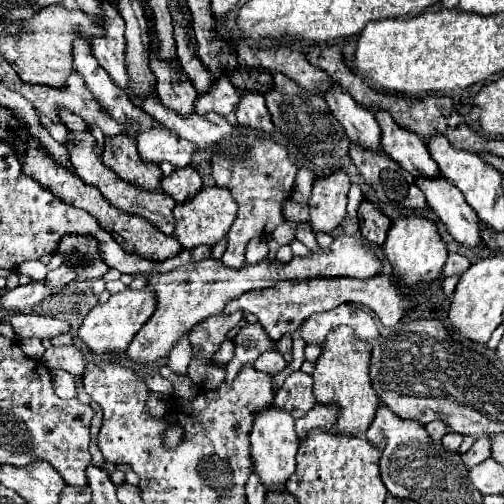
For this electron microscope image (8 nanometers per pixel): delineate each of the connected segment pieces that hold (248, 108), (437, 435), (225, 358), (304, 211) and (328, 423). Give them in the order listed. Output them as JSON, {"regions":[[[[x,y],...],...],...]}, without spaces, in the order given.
{"regions":[[[[242,92],[238,102],[236,120],[242,126],[250,126],[262,132],[272,132],[274,124],[270,120],[270,114],[264,104],[264,96],[258,92]]],[[[430,422],[430,424],[426,424],[426,430],[428,430],[428,434],[434,442],[442,440],[442,436],[448,434],[448,426],[442,424],[442,422]]],[[[226,340],[220,348],[218,348],[218,352],[214,354],[214,362],[218,362],[218,364],[228,364],[230,362],[230,358],[232,358],[232,354],[234,354],[234,344],[232,344],[232,340]]],[[[288,198],[282,206],[282,216],[286,220],[292,220],[292,222],[306,222],[308,220],[308,204],[300,204],[300,202],[294,202],[292,198]]],[[[316,404],[306,416],[296,420],[298,436],[306,436],[310,430],[320,428],[324,432],[334,432],[334,420],[338,420],[338,404]]]]}

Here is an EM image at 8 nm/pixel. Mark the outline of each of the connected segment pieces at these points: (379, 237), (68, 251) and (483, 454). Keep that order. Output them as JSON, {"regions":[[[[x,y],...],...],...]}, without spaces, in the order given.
{"regions":[[[[362,200],[358,208],[358,220],[360,220],[360,232],[366,240],[374,244],[384,244],[386,234],[390,230],[390,218],[376,208],[370,200]]],[[[64,236],[56,252],[62,252],[64,260],[78,268],[76,282],[90,282],[108,272],[108,266],[98,252],[98,240],[90,236]]],[[[480,438],[480,440],[476,440],[476,444],[470,448],[468,454],[462,454],[462,460],[464,460],[464,464],[468,468],[474,468],[482,460],[490,458],[490,454],[492,454],[490,452],[490,440],[488,438]]]]}

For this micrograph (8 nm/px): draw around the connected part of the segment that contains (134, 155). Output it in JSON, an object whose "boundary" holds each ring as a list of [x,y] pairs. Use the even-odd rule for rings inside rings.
{"boundary":[[[106,136],[104,142],[104,156],[102,162],[112,168],[122,180],[146,188],[146,190],[156,190],[160,188],[160,178],[162,172],[156,164],[146,164],[136,148],[134,148],[134,138],[132,136]]]}

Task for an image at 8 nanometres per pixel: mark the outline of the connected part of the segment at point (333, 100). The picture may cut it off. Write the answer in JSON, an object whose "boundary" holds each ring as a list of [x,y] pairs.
{"boundary":[[[332,84],[332,88],[322,92],[322,96],[324,96],[330,112],[344,126],[346,136],[352,142],[362,144],[372,150],[376,150],[380,146],[380,126],[368,108],[362,108],[338,84]]]}

